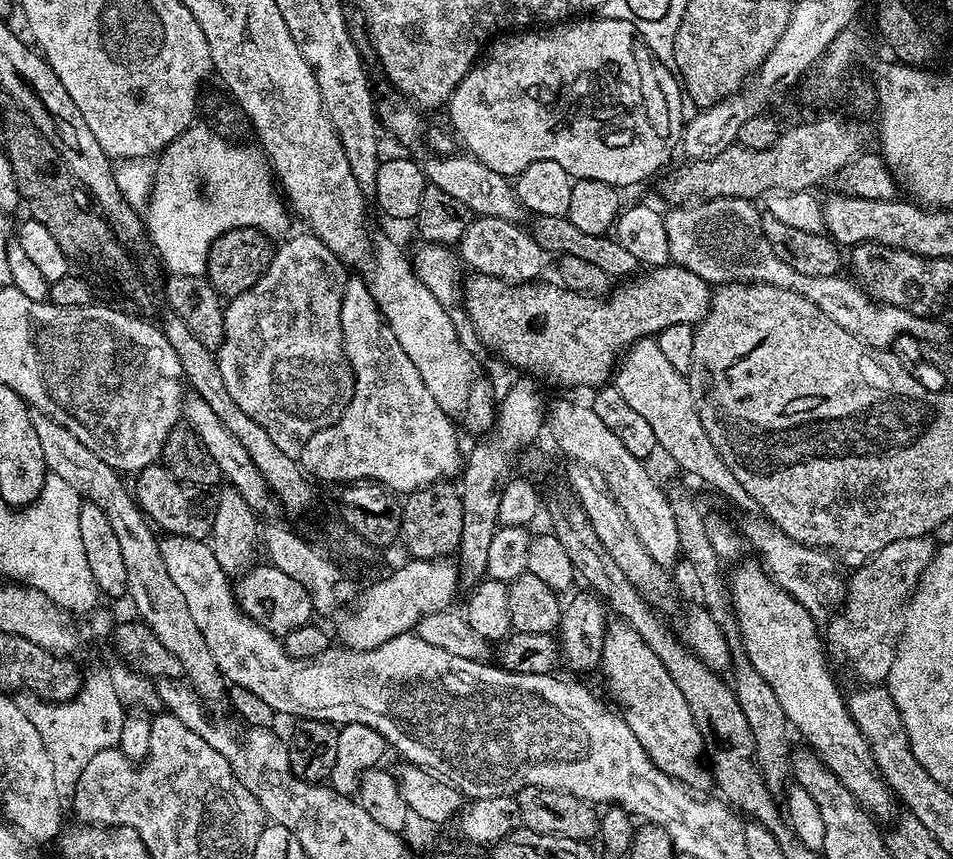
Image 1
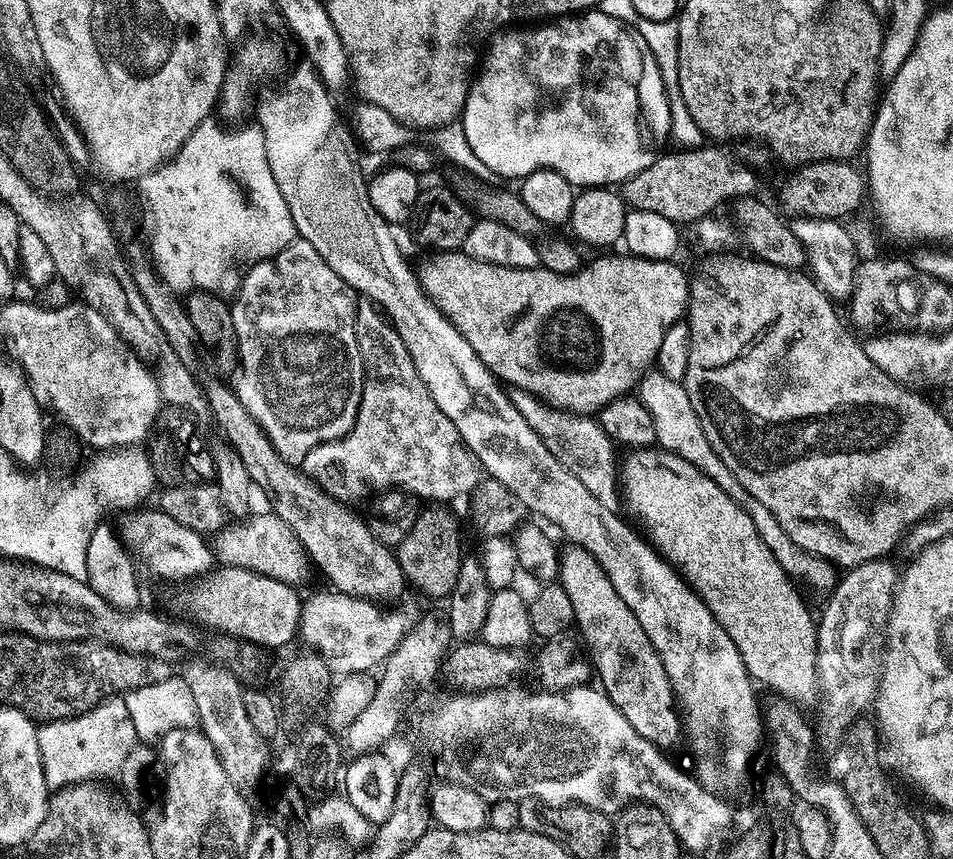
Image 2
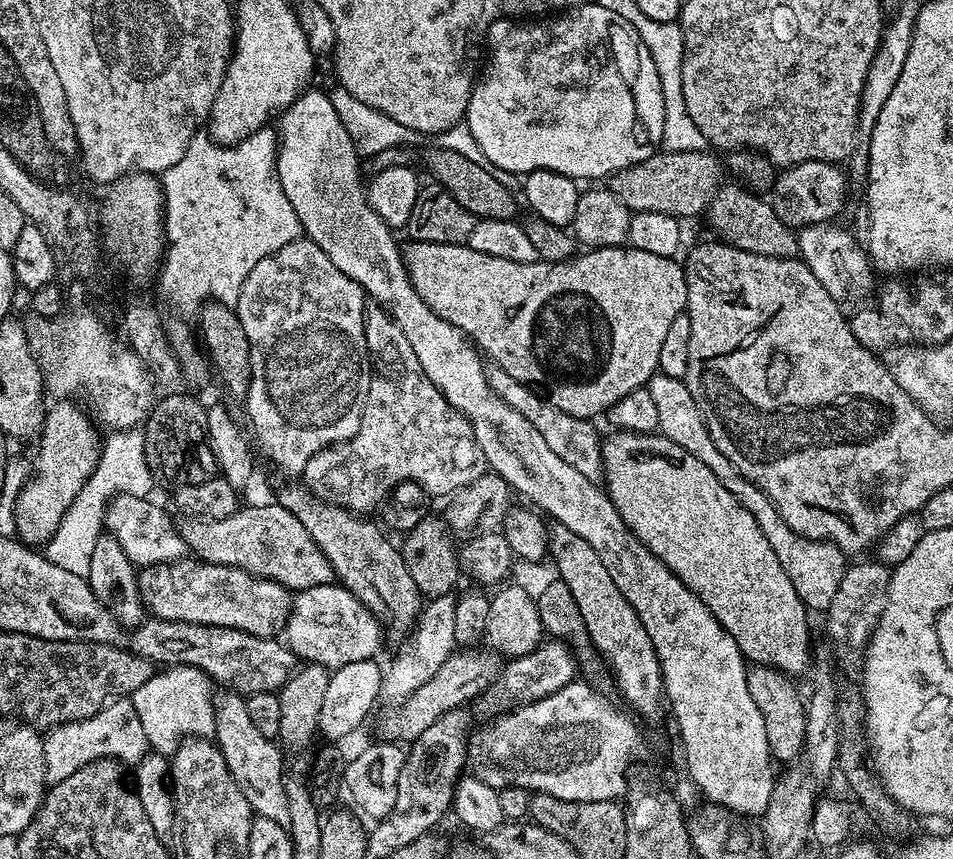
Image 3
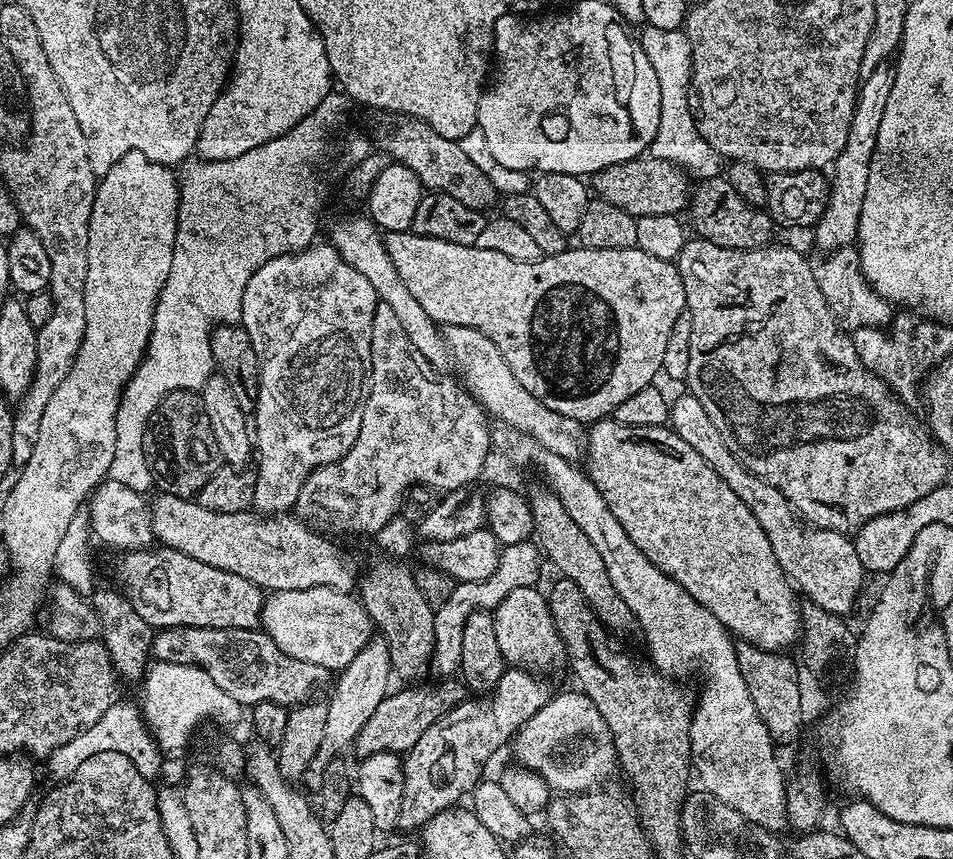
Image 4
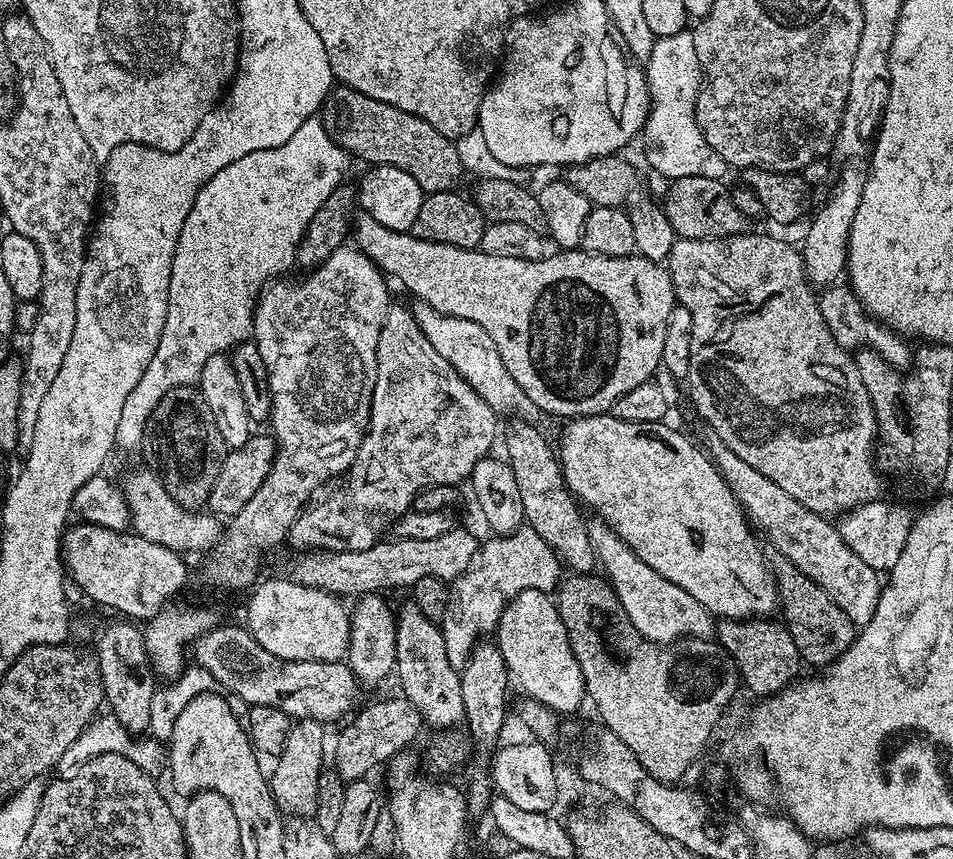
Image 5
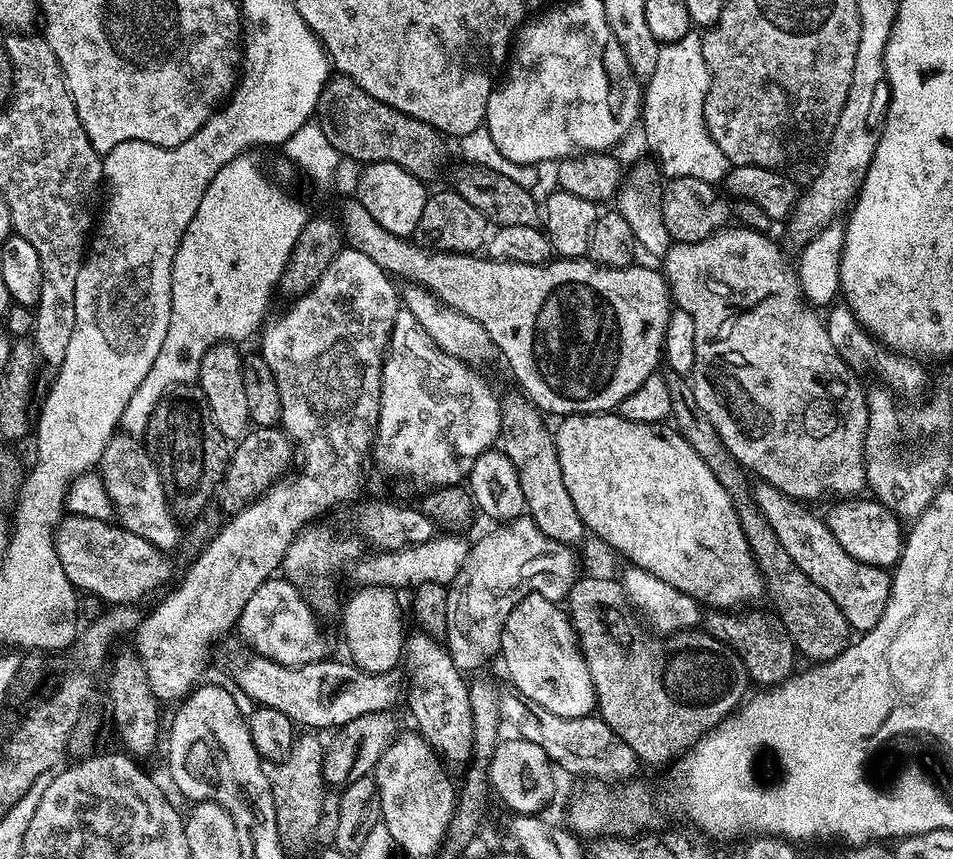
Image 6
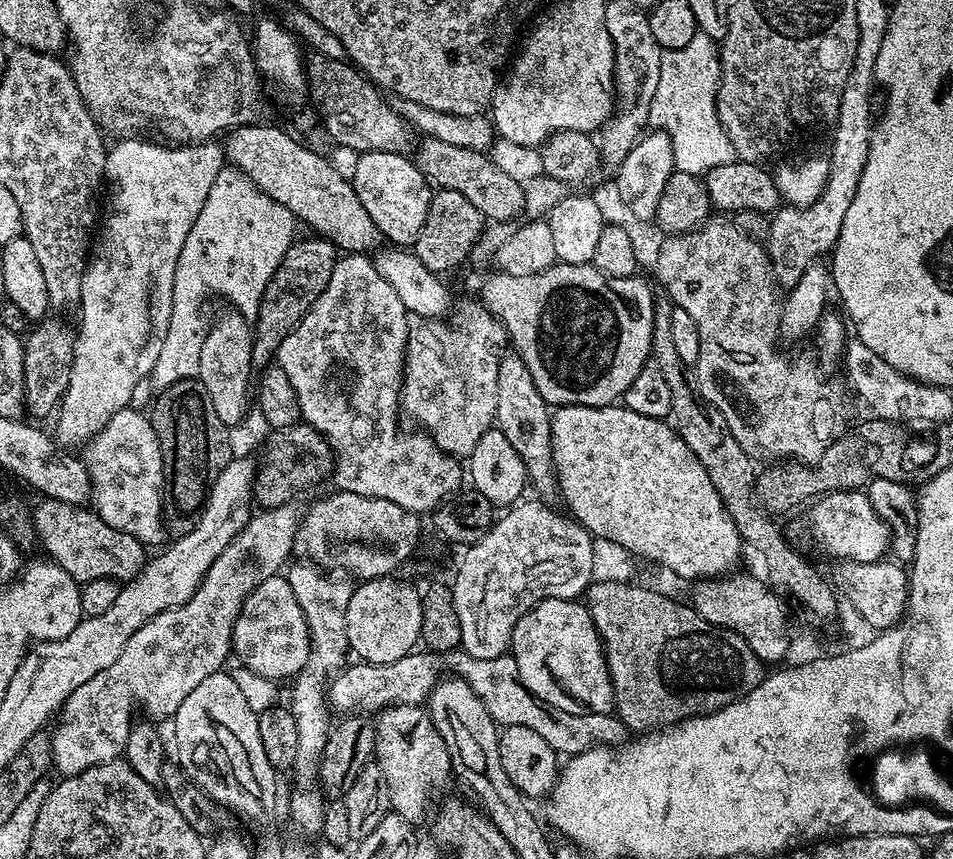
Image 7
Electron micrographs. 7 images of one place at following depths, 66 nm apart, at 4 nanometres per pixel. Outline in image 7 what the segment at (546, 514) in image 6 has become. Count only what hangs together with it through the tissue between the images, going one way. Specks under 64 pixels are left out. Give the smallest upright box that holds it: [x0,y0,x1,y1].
[494,354,558,501]

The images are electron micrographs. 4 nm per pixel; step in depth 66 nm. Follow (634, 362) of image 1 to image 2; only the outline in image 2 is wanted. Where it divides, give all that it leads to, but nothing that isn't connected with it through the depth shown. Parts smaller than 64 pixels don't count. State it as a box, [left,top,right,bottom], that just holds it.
[638,370,838,590]

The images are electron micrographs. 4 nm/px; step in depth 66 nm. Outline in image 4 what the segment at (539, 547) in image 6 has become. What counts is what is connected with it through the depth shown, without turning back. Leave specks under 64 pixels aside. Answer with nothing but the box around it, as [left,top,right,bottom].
[431,540,542,676]

